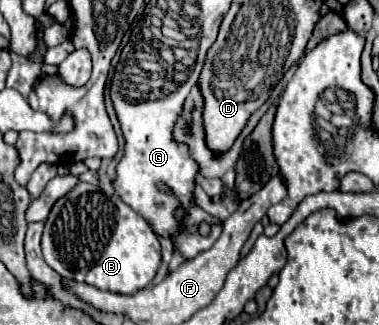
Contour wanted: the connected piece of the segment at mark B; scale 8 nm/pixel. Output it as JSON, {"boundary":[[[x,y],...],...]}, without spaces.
{"boundary":[[[79,182],[77,186],[73,186],[73,190],[69,190],[53,204],[45,220],[41,252],[45,262],[63,278],[85,282],[99,290],[109,290],[117,294],[135,294],[147,288],[161,264],[159,238],[149,228],[147,220],[133,208],[129,208],[113,190],[103,190],[101,186],[93,186],[87,182]]]}

